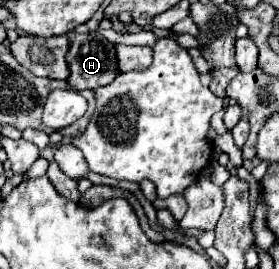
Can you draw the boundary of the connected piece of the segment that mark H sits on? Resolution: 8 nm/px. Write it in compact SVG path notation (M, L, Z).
M72 32L70 34L70 52L66 56L66 62L70 66L68 84L78 92L96 90L100 86L106 86L120 74L118 72L116 46L96 32Z

